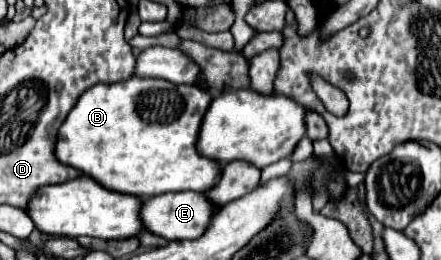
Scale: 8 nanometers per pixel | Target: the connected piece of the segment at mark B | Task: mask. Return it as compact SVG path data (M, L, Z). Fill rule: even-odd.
M132 76L116 84L96 84L78 98L74 108L62 122L54 154L62 164L80 170L100 186L114 192L132 194L138 198L182 190L204 192L214 186L220 172L218 162L200 156L196 150L198 130L210 102L212 96L196 84L172 84L158 78Z

